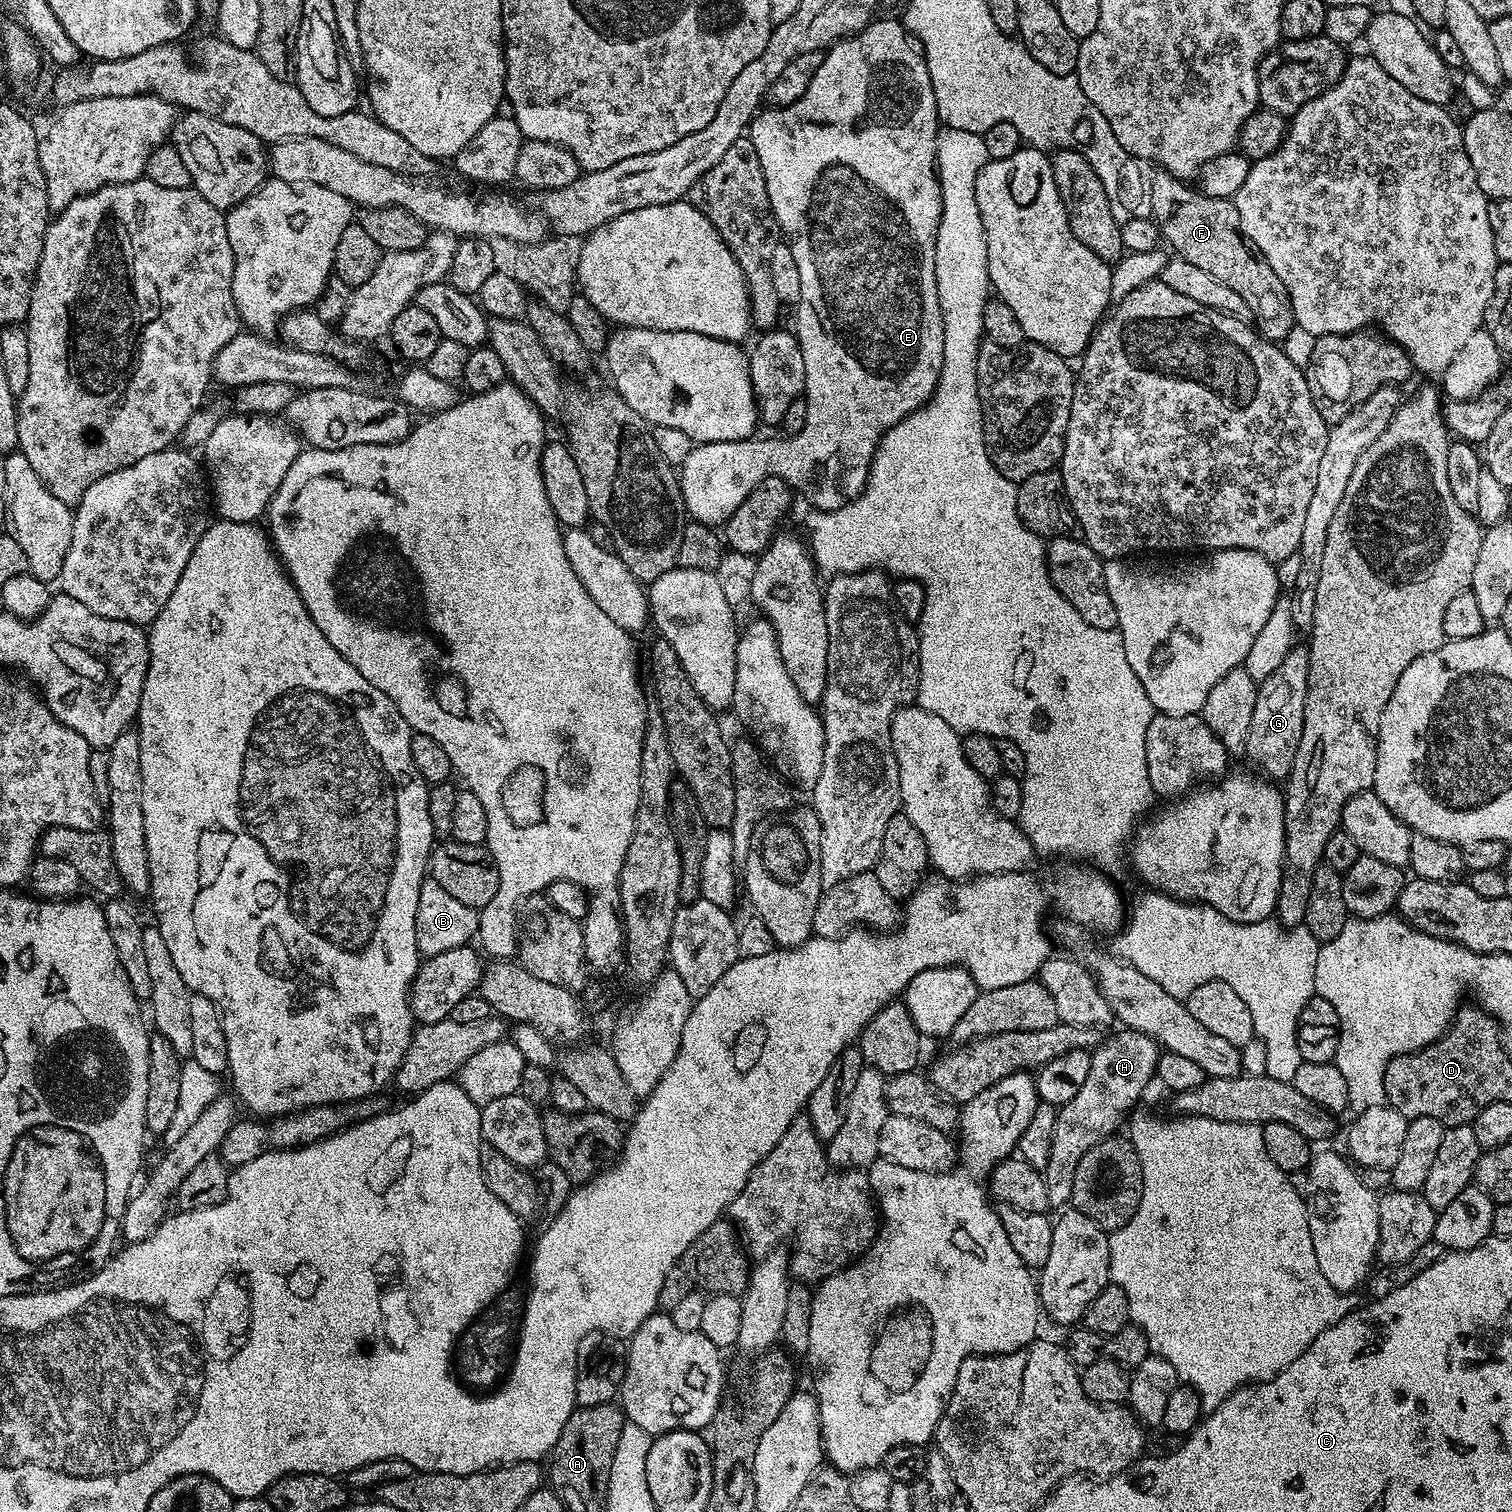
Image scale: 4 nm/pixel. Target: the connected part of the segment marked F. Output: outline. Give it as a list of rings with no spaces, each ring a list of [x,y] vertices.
[[[1163,170],[1153,171],[1150,219],[1159,226],[1160,235],[1166,244],[1168,240],[1167,247],[1172,247],[1171,251],[1175,255],[1186,258],[1186,262],[1194,262],[1194,266],[1208,271],[1212,277],[1218,278],[1218,282],[1230,286],[1230,290],[1242,294],[1242,302],[1246,302],[1256,331],[1265,340],[1283,342],[1296,319],[1286,294],[1286,286],[1282,286],[1282,278],[1270,270],[1263,256],[1240,231],[1238,210],[1232,200],[1210,198],[1195,191],[1192,193],[1184,184],[1187,183],[1181,177],[1171,176]]]

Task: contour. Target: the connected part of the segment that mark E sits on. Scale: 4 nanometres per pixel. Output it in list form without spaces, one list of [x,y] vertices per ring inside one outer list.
[[[873,19],[871,23],[865,25],[863,29],[855,35],[850,35],[845,39],[837,40],[832,47],[824,52],[824,61],[822,66],[818,66],[818,74],[814,74],[814,78],[810,82],[810,86],[806,90],[806,94],[802,94],[802,98],[798,98],[798,102],[794,102],[785,108],[775,106],[769,107],[767,110],[761,111],[759,115],[753,119],[750,125],[750,138],[754,142],[754,150],[758,150],[758,162],[762,162],[762,174],[766,178],[766,190],[770,198],[770,206],[772,213],[776,215],[776,227],[779,235],[790,246],[790,250],[794,254],[794,262],[798,265],[798,279],[802,282],[802,298],[800,303],[795,305],[796,325],[794,331],[796,340],[802,346],[802,362],[806,366],[806,382],[804,383],[804,394],[802,399],[806,402],[806,426],[802,426],[802,430],[798,430],[798,434],[793,436],[785,435],[784,440],[776,440],[773,444],[763,444],[757,438],[749,438],[747,440],[735,440],[734,442],[710,442],[709,444],[696,444],[690,450],[690,454],[686,457],[686,462],[678,465],[678,479],[680,481],[680,497],[684,499],[684,511],[695,523],[707,524],[709,526],[723,526],[730,518],[730,514],[734,514],[734,510],[738,510],[738,506],[742,506],[742,502],[751,492],[756,489],[759,484],[766,478],[773,476],[774,478],[782,478],[788,483],[793,493],[805,496],[812,503],[813,509],[829,512],[830,510],[838,510],[842,506],[850,503],[860,491],[863,490],[864,484],[868,481],[868,467],[872,464],[872,455],[876,452],[876,446],[881,438],[883,438],[892,427],[894,427],[902,418],[909,416],[914,410],[918,410],[931,398],[936,389],[936,383],[940,377],[942,370],[942,348],[944,347],[944,315],[938,306],[938,286],[936,285],[936,275],[934,274],[934,246],[936,245],[936,235],[938,234],[938,222],[940,221],[940,184],[938,181],[938,169],[936,166],[936,133],[938,131],[938,117],[936,115],[936,103],[934,102],[934,86],[930,82],[930,74],[928,73],[928,63],[925,62],[921,49],[918,47],[915,39],[909,32],[904,29],[903,23],[897,20]]]

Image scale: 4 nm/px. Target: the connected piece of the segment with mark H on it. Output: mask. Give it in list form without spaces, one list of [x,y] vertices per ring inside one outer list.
[[[1120,1030],[1117,1036],[1112,1036],[1096,1045],[1092,1052],[1090,1062],[1090,1074],[1082,1085],[1082,1090],[1070,1098],[1070,1102],[1059,1105],[1056,1113],[1056,1125],[1054,1126],[1054,1142],[1050,1142],[1050,1156],[1046,1166],[1042,1169],[1046,1182],[1046,1198],[1049,1205],[1056,1210],[1063,1209],[1072,1199],[1074,1190],[1074,1170],[1078,1170],[1078,1162],[1090,1146],[1102,1142],[1107,1136],[1113,1135],[1120,1123],[1125,1123],[1129,1115],[1128,1110],[1135,1104],[1136,1099],[1148,1088],[1148,1083],[1153,1083],[1156,1074],[1156,1063],[1162,1051],[1159,1044],[1146,1034],[1131,1030]]]

